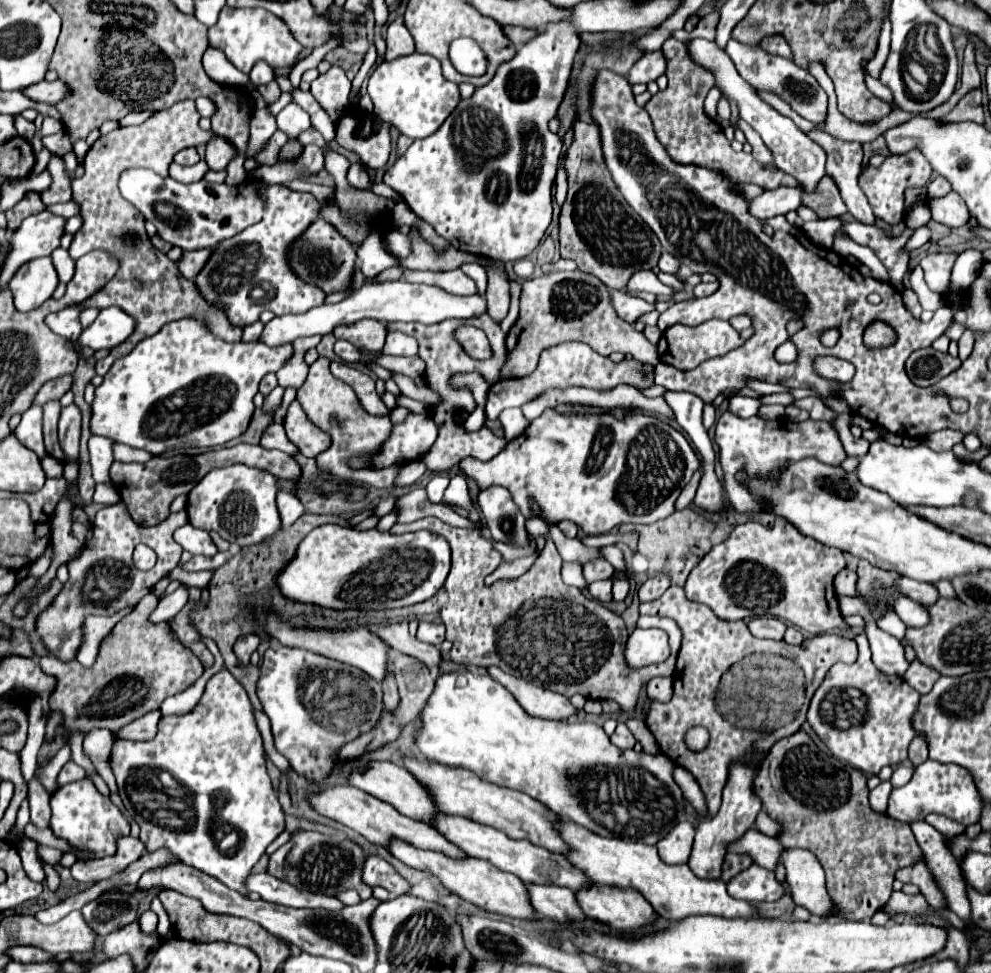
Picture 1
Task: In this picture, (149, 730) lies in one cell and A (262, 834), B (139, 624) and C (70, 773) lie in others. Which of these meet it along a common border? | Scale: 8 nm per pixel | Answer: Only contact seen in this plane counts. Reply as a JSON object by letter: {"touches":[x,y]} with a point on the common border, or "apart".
{"A":{"touches":[144,740]},"B":{"touches":[136,719]},"C":"apart"}

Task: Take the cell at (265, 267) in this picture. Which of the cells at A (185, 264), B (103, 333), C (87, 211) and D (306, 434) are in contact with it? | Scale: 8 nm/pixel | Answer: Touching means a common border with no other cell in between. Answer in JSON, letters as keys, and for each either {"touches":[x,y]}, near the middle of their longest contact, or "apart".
{"A":{"touches":[204,265]},"B":"apart","C":{"touches":[214,305]},"D":"apart"}

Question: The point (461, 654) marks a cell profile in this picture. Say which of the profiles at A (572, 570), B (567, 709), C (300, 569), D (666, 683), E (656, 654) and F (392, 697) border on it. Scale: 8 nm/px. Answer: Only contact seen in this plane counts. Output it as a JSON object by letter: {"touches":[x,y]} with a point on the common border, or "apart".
{"A":{"touches":[564,581]},"B":{"touches":[529,681]},"C":{"touches":[433,533]},"D":{"touches":[658,676]},"E":{"touches":[624,655]},"F":"apart"}

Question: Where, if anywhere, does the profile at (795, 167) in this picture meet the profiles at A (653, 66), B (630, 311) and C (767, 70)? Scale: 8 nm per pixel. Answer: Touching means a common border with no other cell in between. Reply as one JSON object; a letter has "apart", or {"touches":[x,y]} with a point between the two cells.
{"A":"apart","B":"apart","C":{"touches":[738,71]}}

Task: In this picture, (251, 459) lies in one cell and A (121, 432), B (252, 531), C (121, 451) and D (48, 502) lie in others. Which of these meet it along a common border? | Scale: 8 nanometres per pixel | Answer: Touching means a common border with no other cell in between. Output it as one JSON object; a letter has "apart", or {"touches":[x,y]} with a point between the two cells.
{"A":{"touches":[212,447]},"B":{"touches":[230,465]},"C":{"touches":[133,462]},"D":"apart"}

